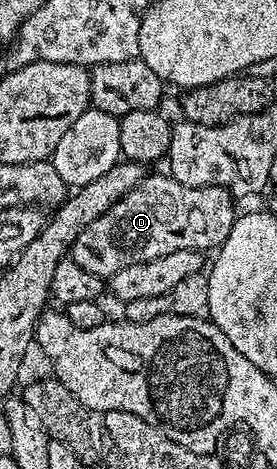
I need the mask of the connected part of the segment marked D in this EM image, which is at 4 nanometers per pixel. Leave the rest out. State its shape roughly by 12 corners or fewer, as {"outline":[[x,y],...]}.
{"outline":[[147,174],[82,228],[69,258],[109,277],[221,247],[224,187]]}

